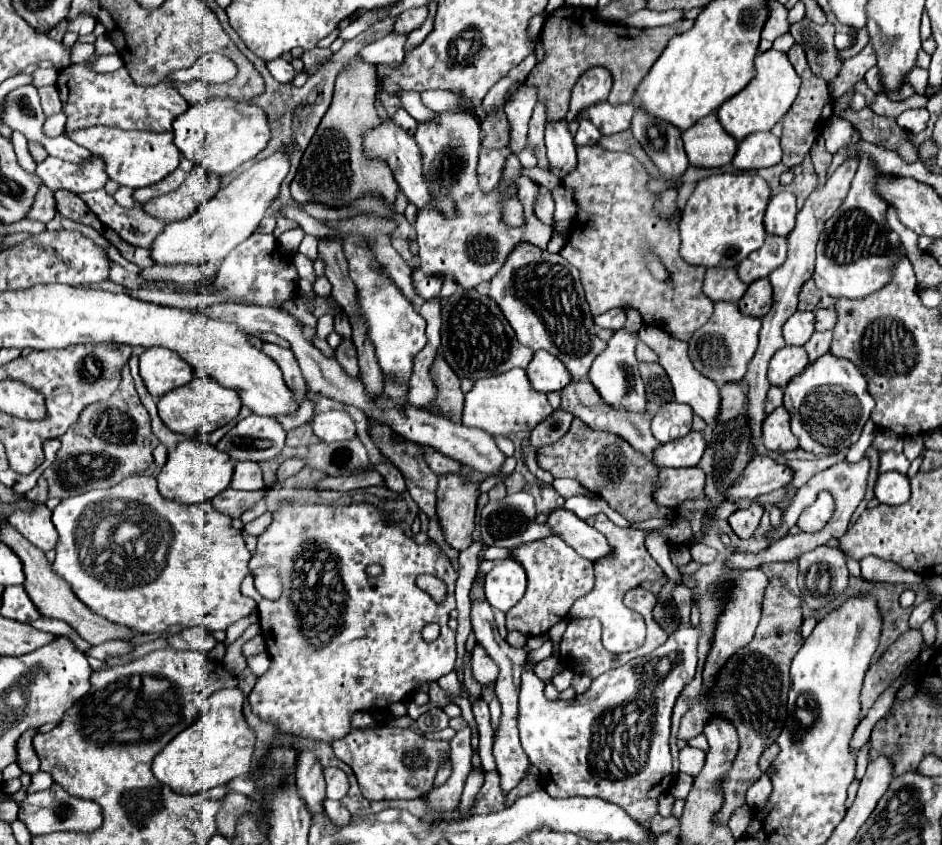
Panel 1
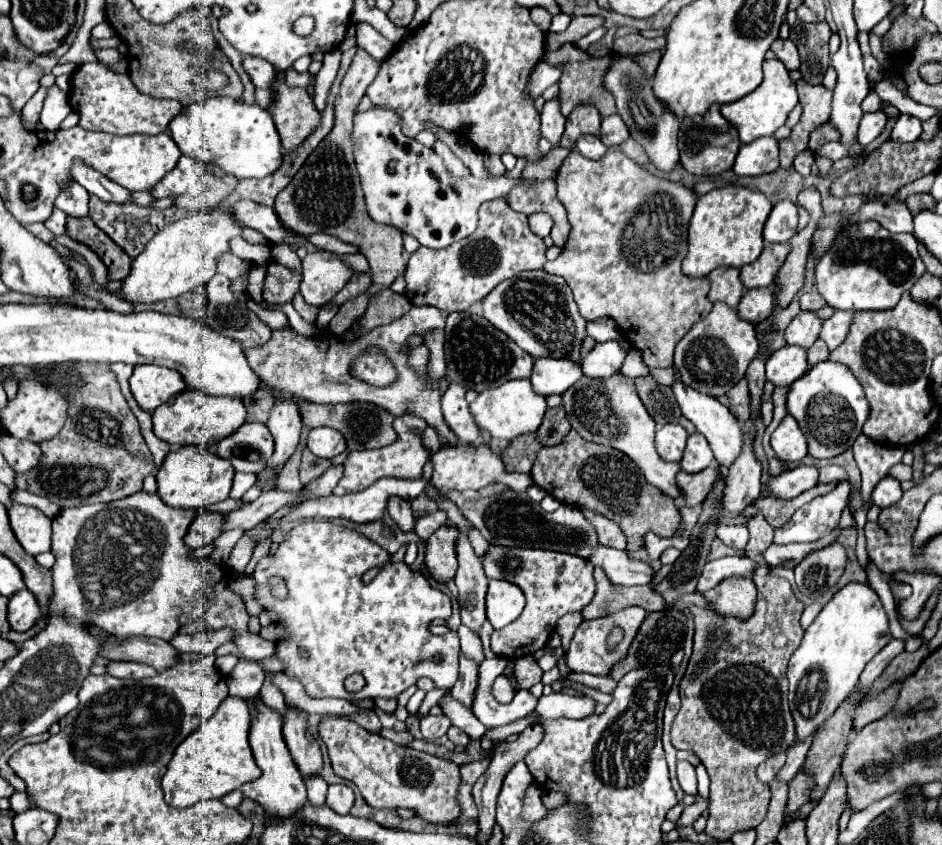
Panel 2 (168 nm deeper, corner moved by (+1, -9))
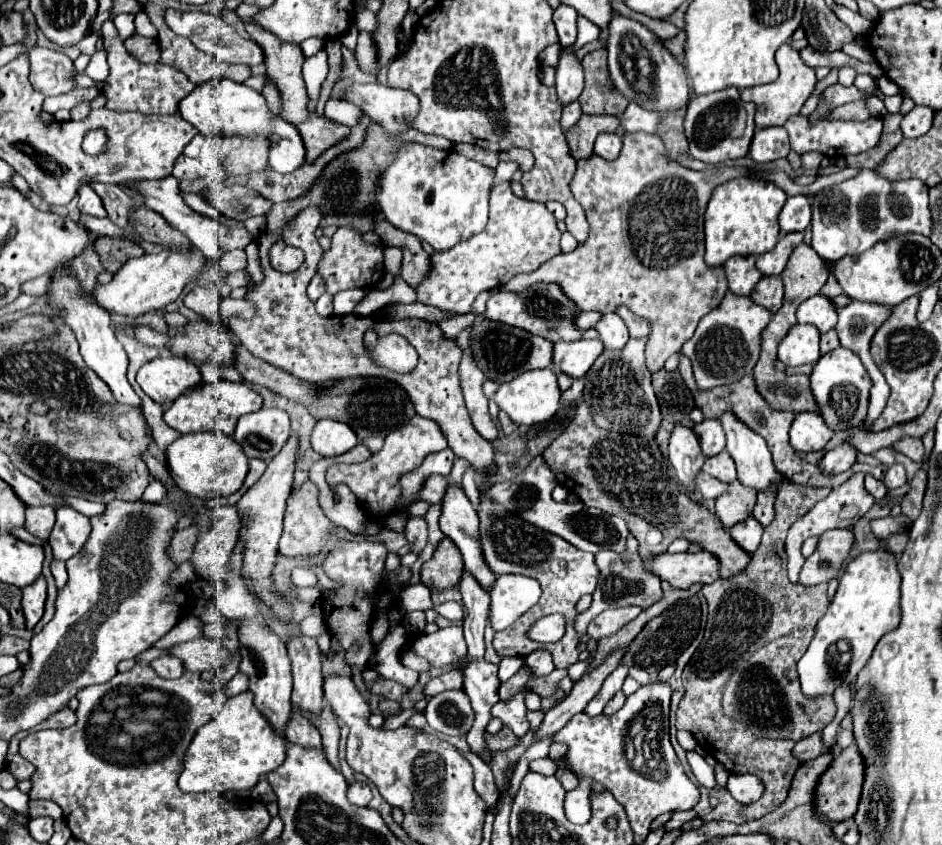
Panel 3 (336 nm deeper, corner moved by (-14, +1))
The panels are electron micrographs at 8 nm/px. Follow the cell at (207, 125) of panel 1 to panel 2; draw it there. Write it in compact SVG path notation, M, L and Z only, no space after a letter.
M206 98L184 106L180 114L168 124L170 134L182 154L218 164L224 172L234 174L236 178L266 178L276 172L282 164L282 144L276 132L272 116L258 104L246 104L234 98Z

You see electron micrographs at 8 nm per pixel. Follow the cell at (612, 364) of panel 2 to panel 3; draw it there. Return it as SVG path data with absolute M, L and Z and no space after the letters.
M615 312L603 314L601 322L595 328L607 350L623 350L623 344L627 344L627 340L629 340L627 326Z

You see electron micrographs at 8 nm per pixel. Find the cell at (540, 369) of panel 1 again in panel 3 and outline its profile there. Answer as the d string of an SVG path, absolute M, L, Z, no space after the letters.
M577 340L577 342L559 342L553 350L553 368L559 372L581 378L593 366L593 362L603 352L601 340Z

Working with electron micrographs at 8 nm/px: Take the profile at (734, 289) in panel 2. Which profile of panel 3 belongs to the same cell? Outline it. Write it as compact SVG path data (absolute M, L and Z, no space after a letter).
M733 256L723 264L729 280L729 290L741 296L749 296L755 284L761 280L761 272L755 268L755 256Z

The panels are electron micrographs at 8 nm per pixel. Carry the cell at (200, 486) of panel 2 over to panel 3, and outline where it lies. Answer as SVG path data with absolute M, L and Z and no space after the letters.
M197 432L179 436L167 448L167 466L173 480L183 492L211 500L217 496L229 496L243 486L249 470L249 458L243 454L241 446L223 432Z

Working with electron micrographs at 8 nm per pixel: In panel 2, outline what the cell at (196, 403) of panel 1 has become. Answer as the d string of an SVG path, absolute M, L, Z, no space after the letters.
M184 390L172 396L172 400L162 404L160 408L156 408L152 418L154 418L154 434L160 440L166 440L168 444L214 446L246 422L246 406L242 404L240 398L206 396L204 392Z

